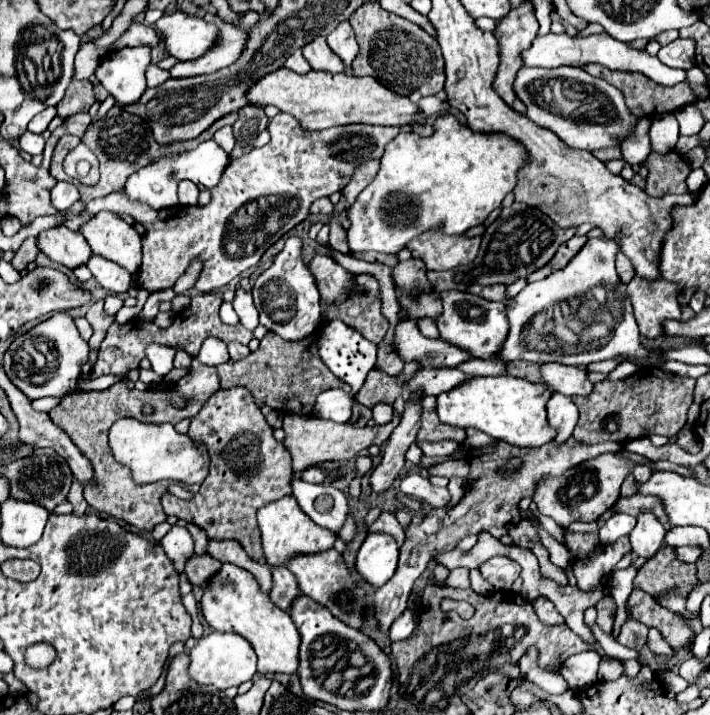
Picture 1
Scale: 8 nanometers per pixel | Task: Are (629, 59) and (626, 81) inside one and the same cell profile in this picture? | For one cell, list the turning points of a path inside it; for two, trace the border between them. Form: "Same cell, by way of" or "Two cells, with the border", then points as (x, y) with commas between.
Two cells, with the border (583, 67), (589, 63), (598, 63), (611, 71), (641, 72), (655, 83), (660, 84), (660, 86), (667, 87), (672, 87), (686, 81)

